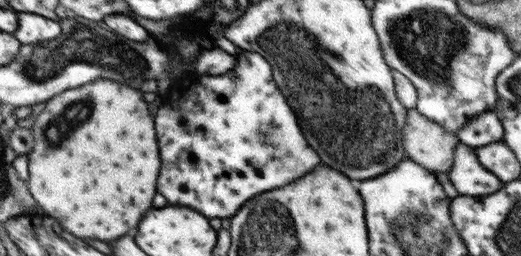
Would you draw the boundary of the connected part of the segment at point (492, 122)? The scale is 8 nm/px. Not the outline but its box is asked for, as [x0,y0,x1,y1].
[455,109,504,148]

